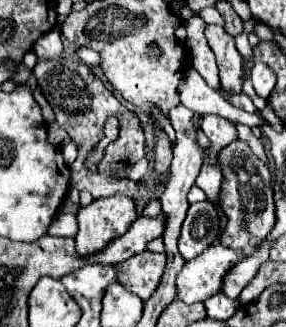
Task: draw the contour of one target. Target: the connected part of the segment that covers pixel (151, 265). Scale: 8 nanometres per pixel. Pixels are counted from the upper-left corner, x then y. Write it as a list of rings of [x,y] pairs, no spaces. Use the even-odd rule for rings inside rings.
[[[143,250],[125,262],[113,264],[117,272],[117,282],[127,286],[129,292],[137,294],[143,300],[147,300],[159,286],[163,266],[165,266],[165,254],[153,254],[149,250]]]

